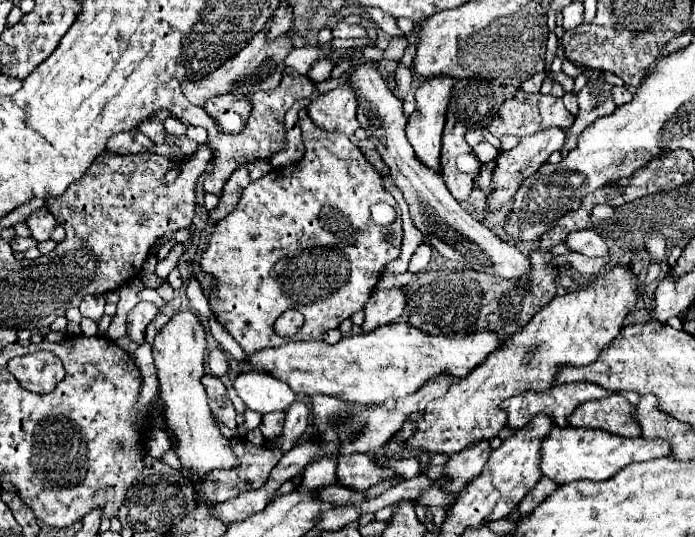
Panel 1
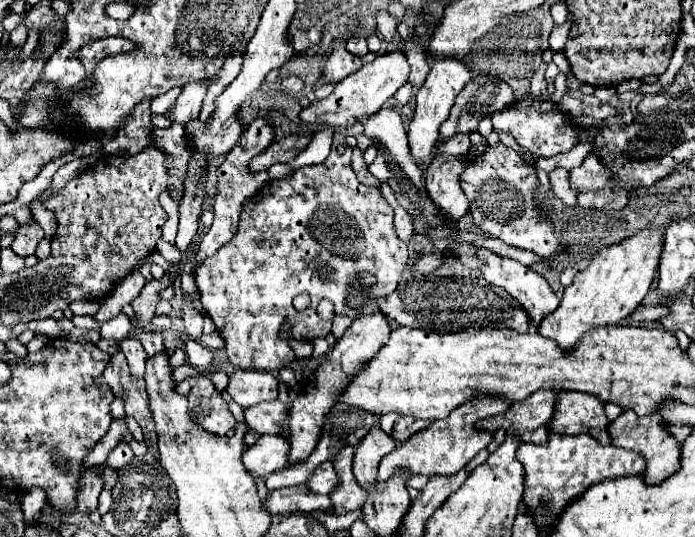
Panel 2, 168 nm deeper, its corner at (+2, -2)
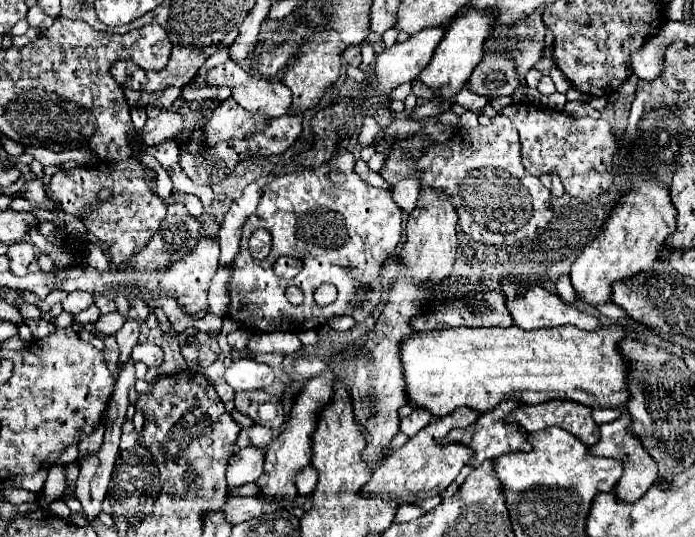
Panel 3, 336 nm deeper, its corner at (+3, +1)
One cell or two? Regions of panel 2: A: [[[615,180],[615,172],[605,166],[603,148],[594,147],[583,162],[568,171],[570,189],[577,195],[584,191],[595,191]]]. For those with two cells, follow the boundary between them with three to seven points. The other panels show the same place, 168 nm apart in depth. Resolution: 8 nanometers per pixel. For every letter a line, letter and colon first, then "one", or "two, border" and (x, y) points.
A: one

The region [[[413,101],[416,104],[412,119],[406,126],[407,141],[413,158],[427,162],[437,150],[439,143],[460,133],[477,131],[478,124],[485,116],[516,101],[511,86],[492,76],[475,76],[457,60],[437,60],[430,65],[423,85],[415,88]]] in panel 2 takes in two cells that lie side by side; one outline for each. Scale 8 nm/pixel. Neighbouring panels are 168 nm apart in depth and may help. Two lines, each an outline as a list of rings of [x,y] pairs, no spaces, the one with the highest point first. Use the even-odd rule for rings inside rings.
[[[437,60],[430,65],[429,72],[423,85],[415,88],[413,101],[416,104],[412,119],[406,126],[407,141],[413,158],[427,162],[437,150],[439,145],[439,128],[441,123],[449,117],[451,108],[455,102],[455,97],[459,91],[471,80],[472,72],[464,64],[457,60]]]
[[[485,75],[471,77],[467,85],[455,97],[449,117],[445,119],[445,122],[441,123],[439,128],[439,143],[452,138],[452,136],[456,136],[456,134],[477,131],[478,124],[482,118],[491,116],[495,111],[504,110],[505,107],[513,104],[515,101],[516,96],[507,82]]]

